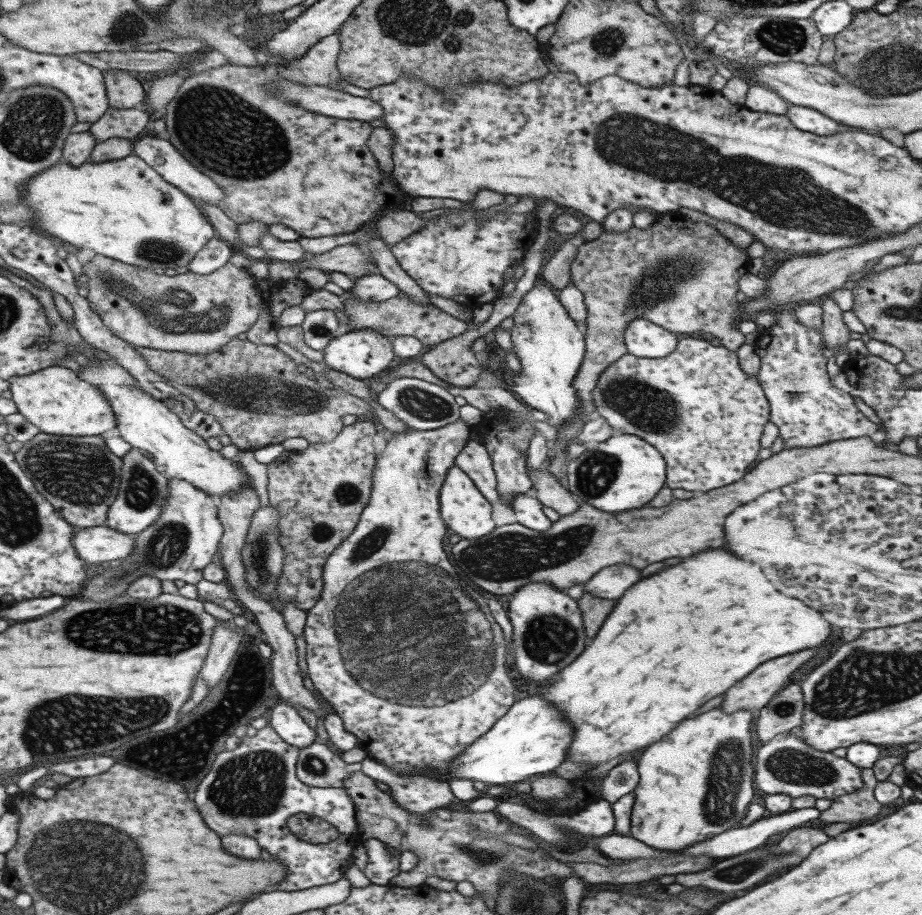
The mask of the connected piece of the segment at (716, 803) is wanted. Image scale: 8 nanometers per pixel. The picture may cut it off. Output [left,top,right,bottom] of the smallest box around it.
[630,708,755,854]

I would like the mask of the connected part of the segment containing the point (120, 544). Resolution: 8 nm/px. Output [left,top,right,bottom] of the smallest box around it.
[72,525,134,564]

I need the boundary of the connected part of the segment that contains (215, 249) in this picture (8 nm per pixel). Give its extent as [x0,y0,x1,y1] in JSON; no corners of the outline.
[185,237,232,274]

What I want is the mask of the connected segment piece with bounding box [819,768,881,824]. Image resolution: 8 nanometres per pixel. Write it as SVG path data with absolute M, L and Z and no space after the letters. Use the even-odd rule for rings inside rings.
M872 768L862 769L864 790L856 790L852 794L839 796L832 801L831 806L820 813L820 822L832 824L836 822L858 822L858 820L874 817L880 812L880 804L876 802L874 786L876 778Z

